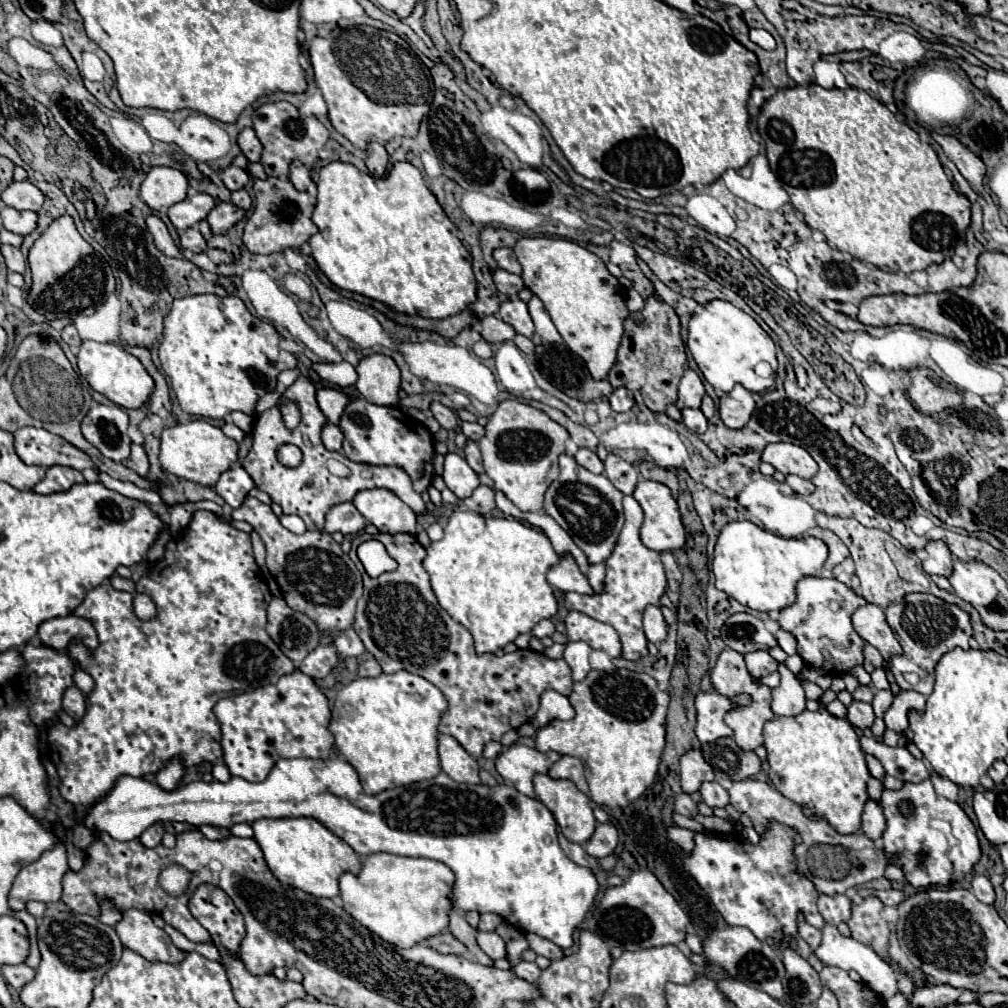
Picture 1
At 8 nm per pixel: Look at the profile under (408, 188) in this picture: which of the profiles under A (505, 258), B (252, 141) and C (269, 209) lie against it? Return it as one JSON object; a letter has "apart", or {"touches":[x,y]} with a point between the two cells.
{"A":"apart","B":"apart","C":{"touches":[313,221]}}

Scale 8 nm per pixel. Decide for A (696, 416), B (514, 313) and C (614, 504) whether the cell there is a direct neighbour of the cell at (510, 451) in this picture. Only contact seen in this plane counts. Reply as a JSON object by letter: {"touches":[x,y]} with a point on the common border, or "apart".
{"A":"apart","B":"apart","C":{"touches":[553,481]}}

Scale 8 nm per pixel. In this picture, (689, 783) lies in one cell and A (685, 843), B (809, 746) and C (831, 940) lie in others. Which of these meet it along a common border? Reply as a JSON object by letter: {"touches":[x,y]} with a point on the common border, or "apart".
{"A":"apart","B":"apart","C":"apart"}

